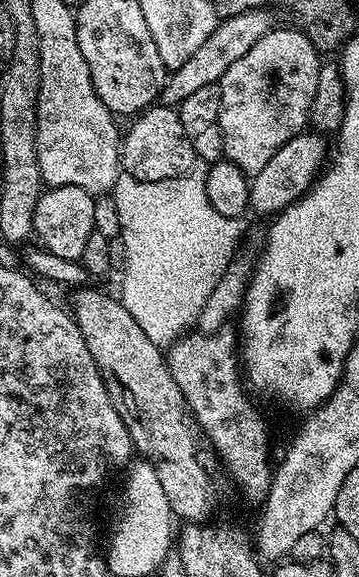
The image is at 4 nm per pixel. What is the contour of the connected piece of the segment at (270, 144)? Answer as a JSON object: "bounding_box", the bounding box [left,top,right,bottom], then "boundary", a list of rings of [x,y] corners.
{"bounding_box":[216,27,319,175],"boundary":[[[275,27],[252,47],[252,51],[248,51],[248,55],[236,59],[236,63],[224,71],[218,85],[220,115],[216,129],[222,132],[225,160],[242,169],[243,173],[255,175],[284,143],[307,128],[316,95],[318,57],[319,50],[301,29]]]}

